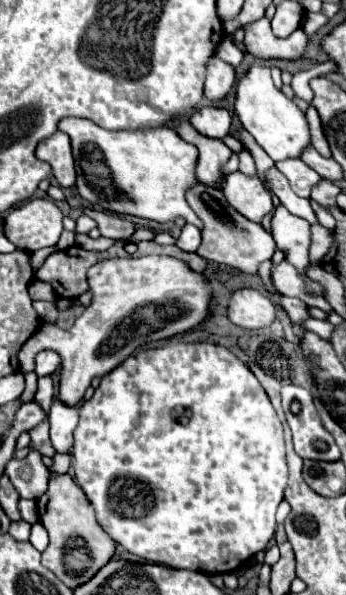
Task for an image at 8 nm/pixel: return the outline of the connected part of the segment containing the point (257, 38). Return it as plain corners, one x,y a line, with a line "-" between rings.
263,17
258,22
242,26
246,38
246,52
258,60
296,60
306,50
306,34
297,29
290,38
276,38
268,19

